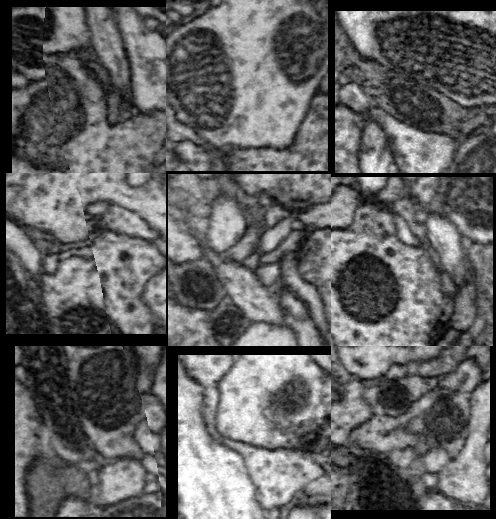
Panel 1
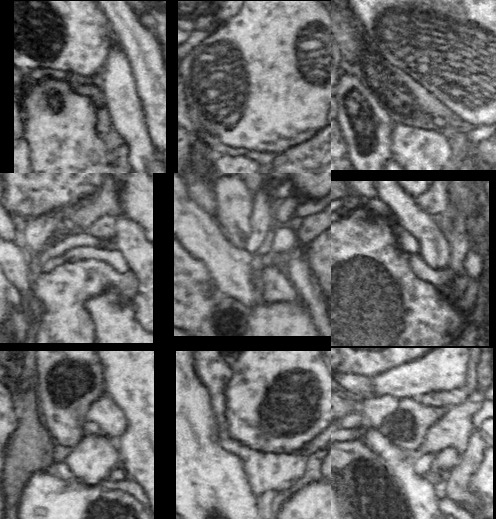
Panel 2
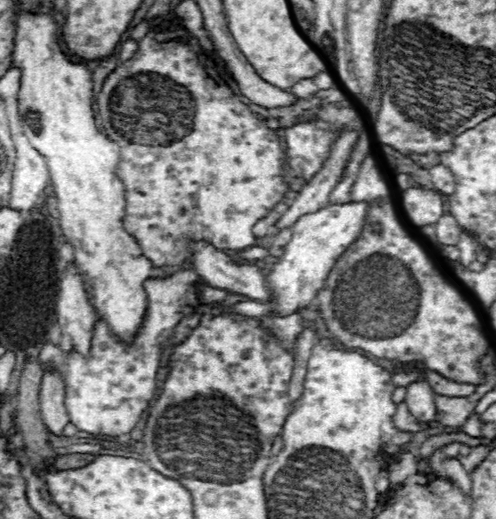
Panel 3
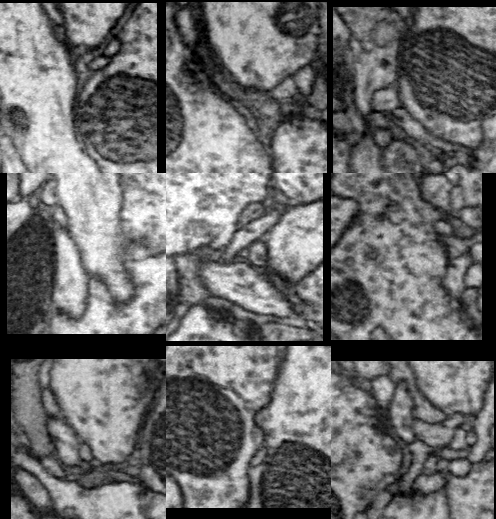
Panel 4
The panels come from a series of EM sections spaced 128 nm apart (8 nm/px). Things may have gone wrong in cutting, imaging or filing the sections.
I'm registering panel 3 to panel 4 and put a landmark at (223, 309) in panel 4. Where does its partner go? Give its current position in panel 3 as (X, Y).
(239, 309)

